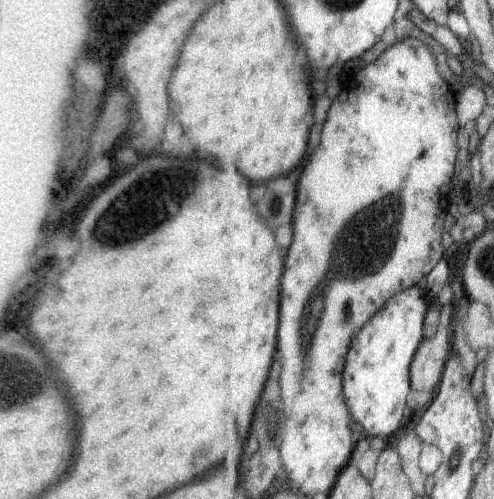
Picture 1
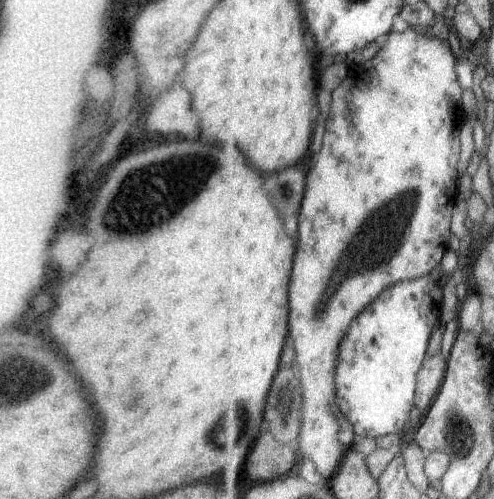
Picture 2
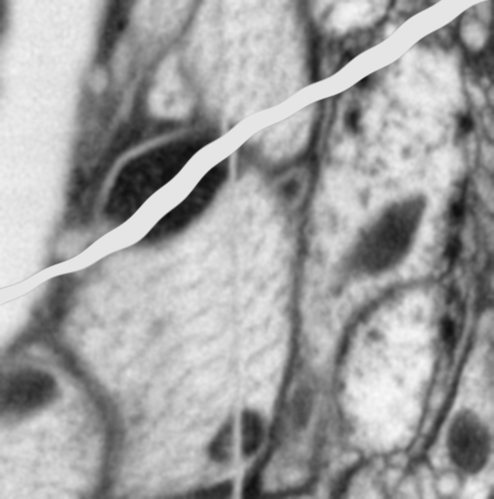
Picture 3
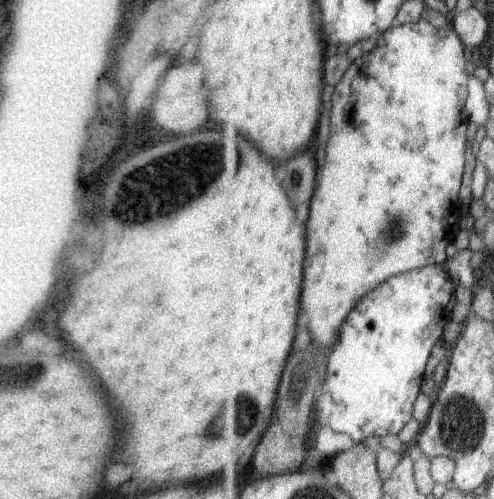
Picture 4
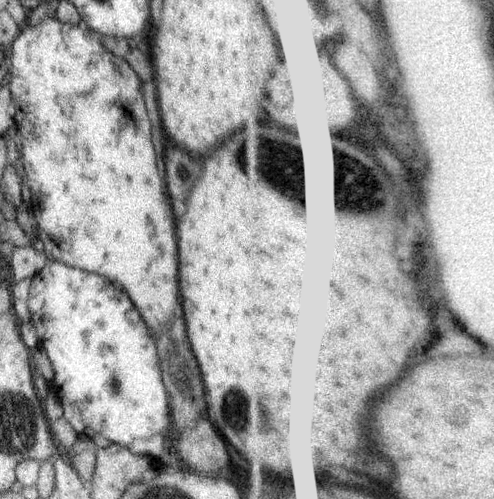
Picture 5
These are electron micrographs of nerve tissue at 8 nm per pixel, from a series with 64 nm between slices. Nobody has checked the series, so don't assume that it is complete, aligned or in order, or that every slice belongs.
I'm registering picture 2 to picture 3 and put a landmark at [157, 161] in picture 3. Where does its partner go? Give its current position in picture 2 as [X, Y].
[162, 170]

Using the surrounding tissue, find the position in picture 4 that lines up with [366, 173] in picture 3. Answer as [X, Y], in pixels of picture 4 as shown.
[365, 171]

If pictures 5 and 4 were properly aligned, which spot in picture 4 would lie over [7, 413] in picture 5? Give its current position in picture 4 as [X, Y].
[468, 411]

